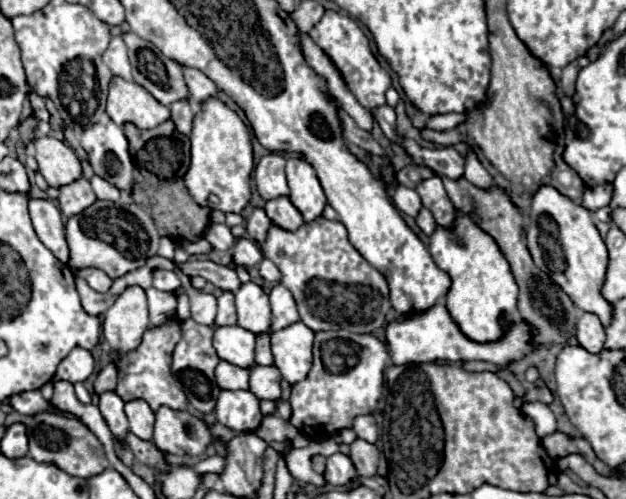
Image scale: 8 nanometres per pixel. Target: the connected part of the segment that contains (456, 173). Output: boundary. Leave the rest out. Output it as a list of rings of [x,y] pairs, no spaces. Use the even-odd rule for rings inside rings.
[[[402,140],[404,148],[410,152],[416,164],[424,164],[432,168],[438,176],[446,176],[450,180],[460,180],[464,176],[464,158],[454,148],[420,148],[412,140]]]

